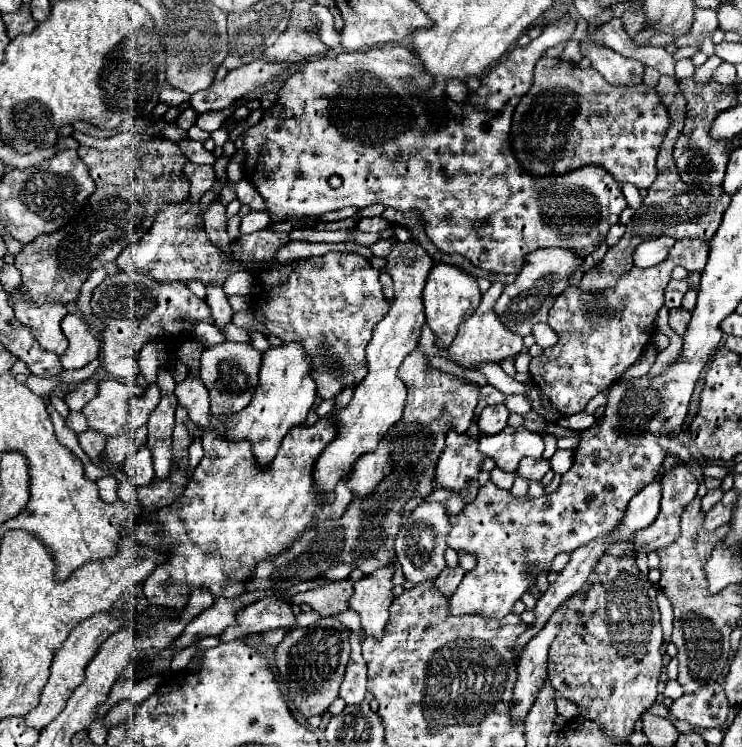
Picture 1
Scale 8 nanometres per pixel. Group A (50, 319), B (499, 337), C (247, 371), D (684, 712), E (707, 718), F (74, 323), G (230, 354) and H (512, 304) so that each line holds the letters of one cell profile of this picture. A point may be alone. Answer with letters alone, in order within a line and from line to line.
A
B
C G
D E
F
H

